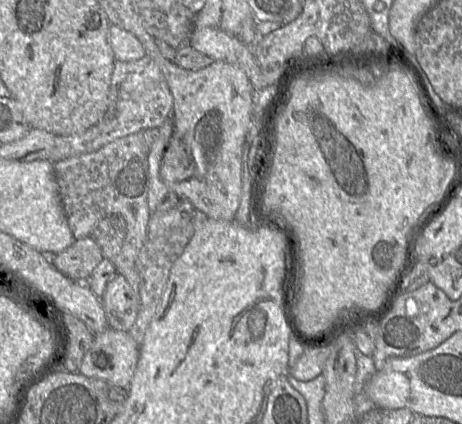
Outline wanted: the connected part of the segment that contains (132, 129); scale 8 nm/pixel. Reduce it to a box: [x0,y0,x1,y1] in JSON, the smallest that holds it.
[48,57,173,161]

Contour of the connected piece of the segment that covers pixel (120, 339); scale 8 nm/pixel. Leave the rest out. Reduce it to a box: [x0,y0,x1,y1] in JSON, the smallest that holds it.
[78,327,140,392]

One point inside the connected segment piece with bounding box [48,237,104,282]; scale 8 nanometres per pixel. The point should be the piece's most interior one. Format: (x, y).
(77, 262)

